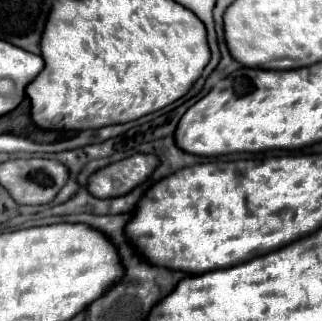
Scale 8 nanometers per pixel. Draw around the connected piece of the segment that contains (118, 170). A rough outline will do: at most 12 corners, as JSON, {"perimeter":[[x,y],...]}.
{"perimeter":[[131,155],[91,175],[89,193],[121,197],[159,167],[155,155]]}

